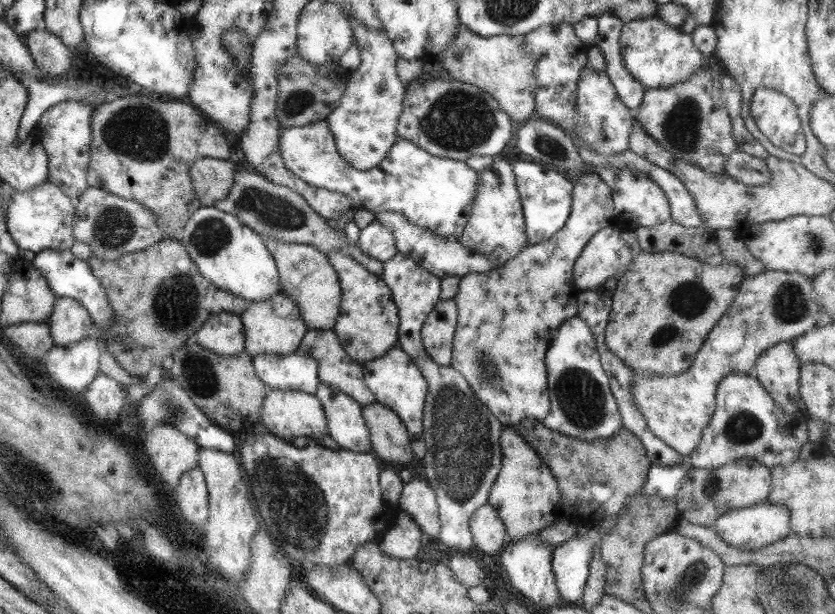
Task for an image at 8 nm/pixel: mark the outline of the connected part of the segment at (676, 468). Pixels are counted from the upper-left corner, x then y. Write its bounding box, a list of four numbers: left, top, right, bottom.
[638,462,691,502]

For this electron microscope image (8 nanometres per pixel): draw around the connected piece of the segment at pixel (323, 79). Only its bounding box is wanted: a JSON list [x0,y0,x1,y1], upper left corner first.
[276,54,350,128]

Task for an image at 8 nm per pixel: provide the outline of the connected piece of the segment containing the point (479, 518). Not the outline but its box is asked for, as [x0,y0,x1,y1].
[470,503,509,554]

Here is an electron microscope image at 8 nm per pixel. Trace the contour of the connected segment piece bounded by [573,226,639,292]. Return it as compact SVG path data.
M614 226L598 230L574 264L575 288L578 292L599 289L611 277L619 277L628 271L638 252L639 250L632 250L626 242L622 241L621 232L618 232Z

